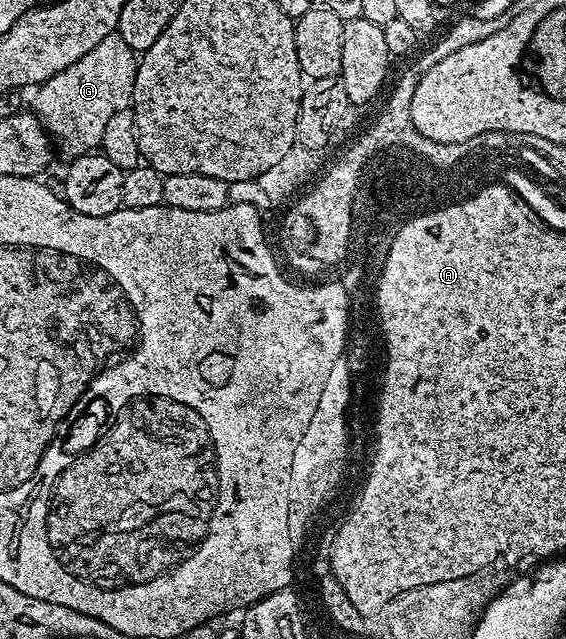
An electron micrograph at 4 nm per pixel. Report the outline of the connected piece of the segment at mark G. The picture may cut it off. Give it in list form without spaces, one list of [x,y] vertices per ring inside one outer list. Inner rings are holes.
[[[116,33],[93,45],[85,57],[77,57],[69,69],[61,69],[61,73],[34,88],[34,114],[43,120],[53,136],[58,154],[60,151],[68,160],[73,160],[78,155],[92,154],[102,144],[109,117],[131,105],[136,66],[136,51]]]

